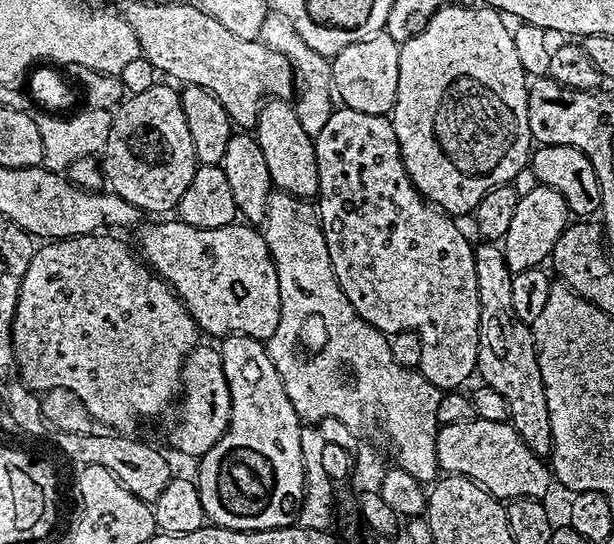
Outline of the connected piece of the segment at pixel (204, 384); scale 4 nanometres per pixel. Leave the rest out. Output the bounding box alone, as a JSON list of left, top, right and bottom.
[171,342,231,458]

